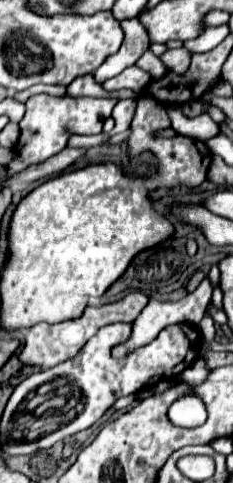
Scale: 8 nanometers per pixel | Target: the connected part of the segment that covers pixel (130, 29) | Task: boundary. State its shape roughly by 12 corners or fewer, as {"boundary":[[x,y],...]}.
{"boundary":[[138,17],[124,19],[124,43],[92,73],[98,85],[136,65],[150,47]]}

